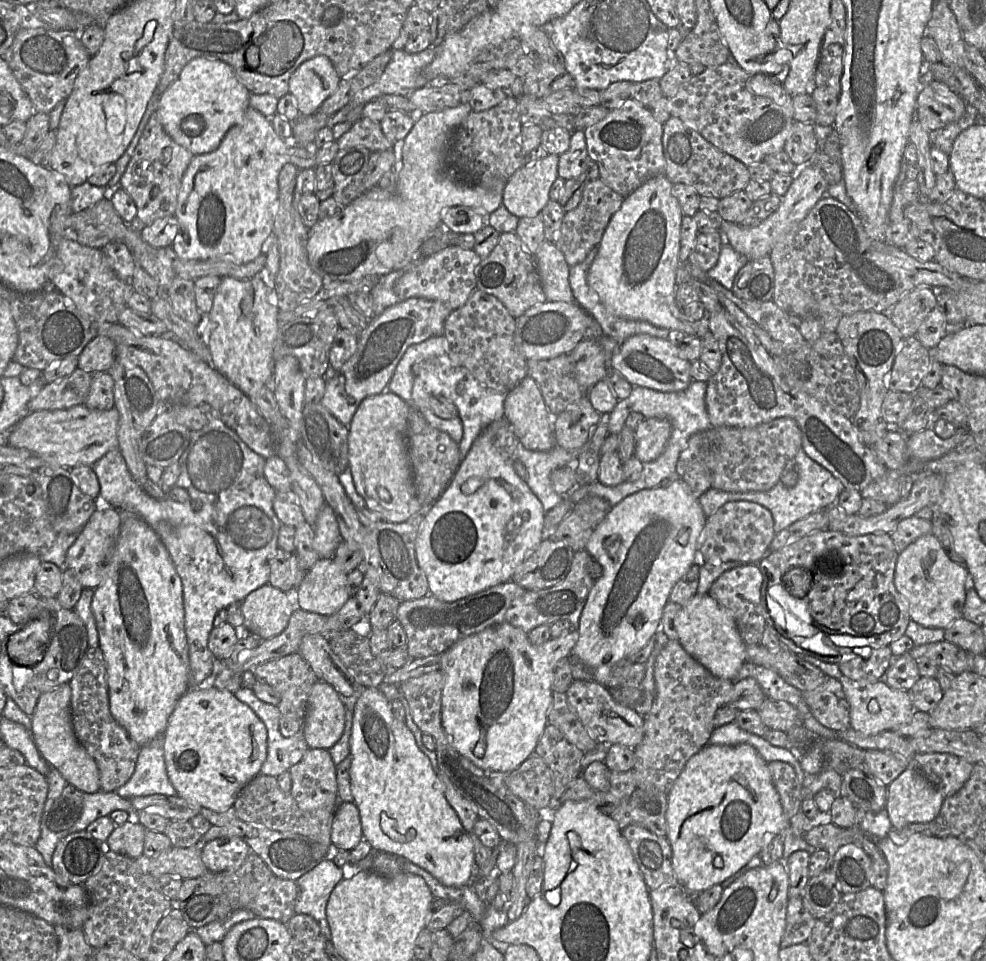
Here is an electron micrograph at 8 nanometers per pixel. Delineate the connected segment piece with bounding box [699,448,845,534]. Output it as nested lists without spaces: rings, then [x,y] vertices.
[[[802,448],[799,449],[794,458],[794,469],[798,473],[798,482],[793,488],[788,488],[781,482],[764,492],[726,492],[711,487],[700,496],[699,503],[706,518],[729,501],[757,503],[771,513],[774,521],[774,532],[777,534],[794,522],[835,505],[838,496],[845,489],[838,479],[812,460]]]

